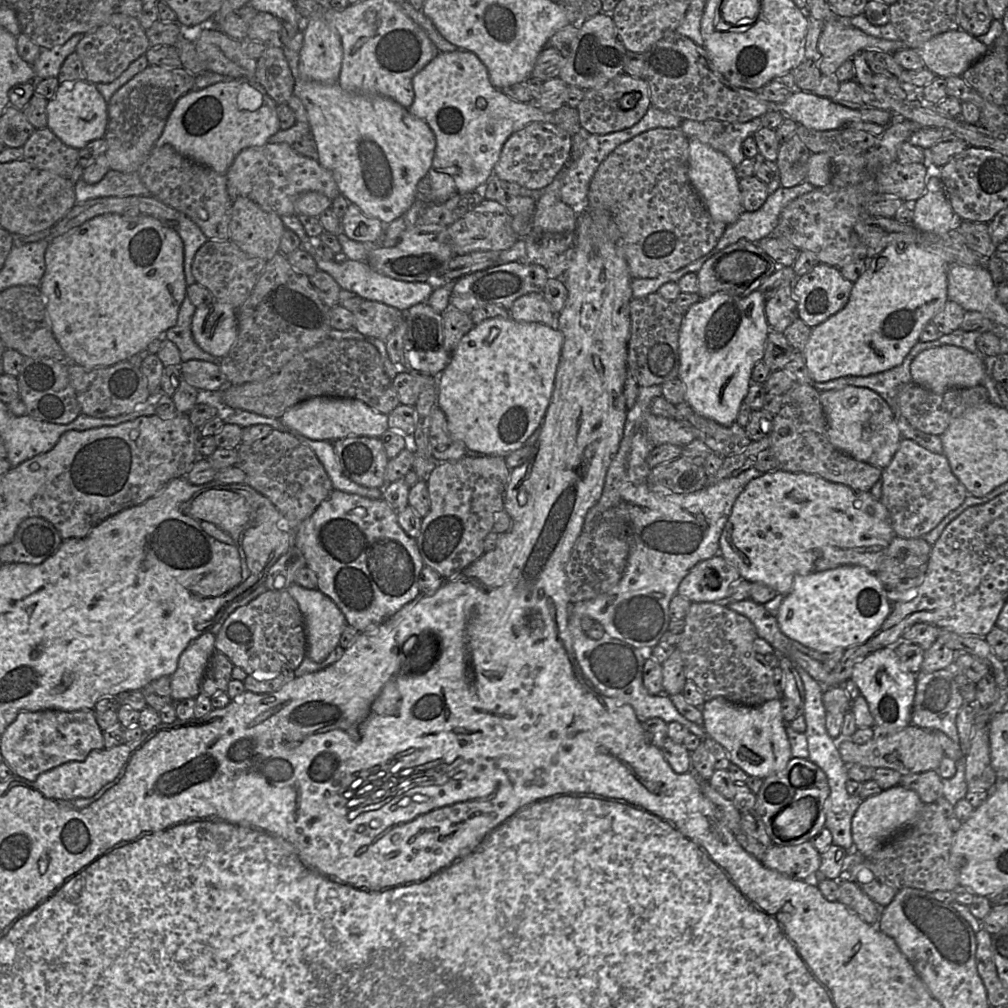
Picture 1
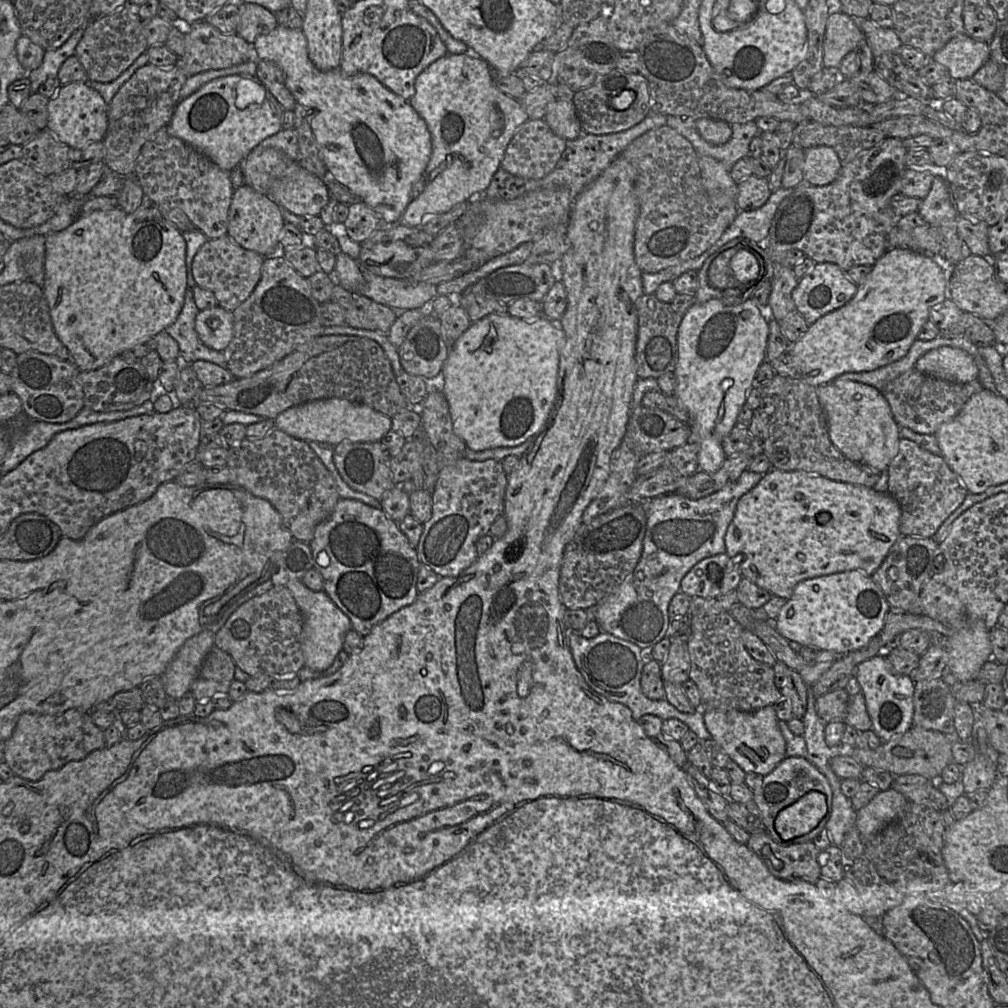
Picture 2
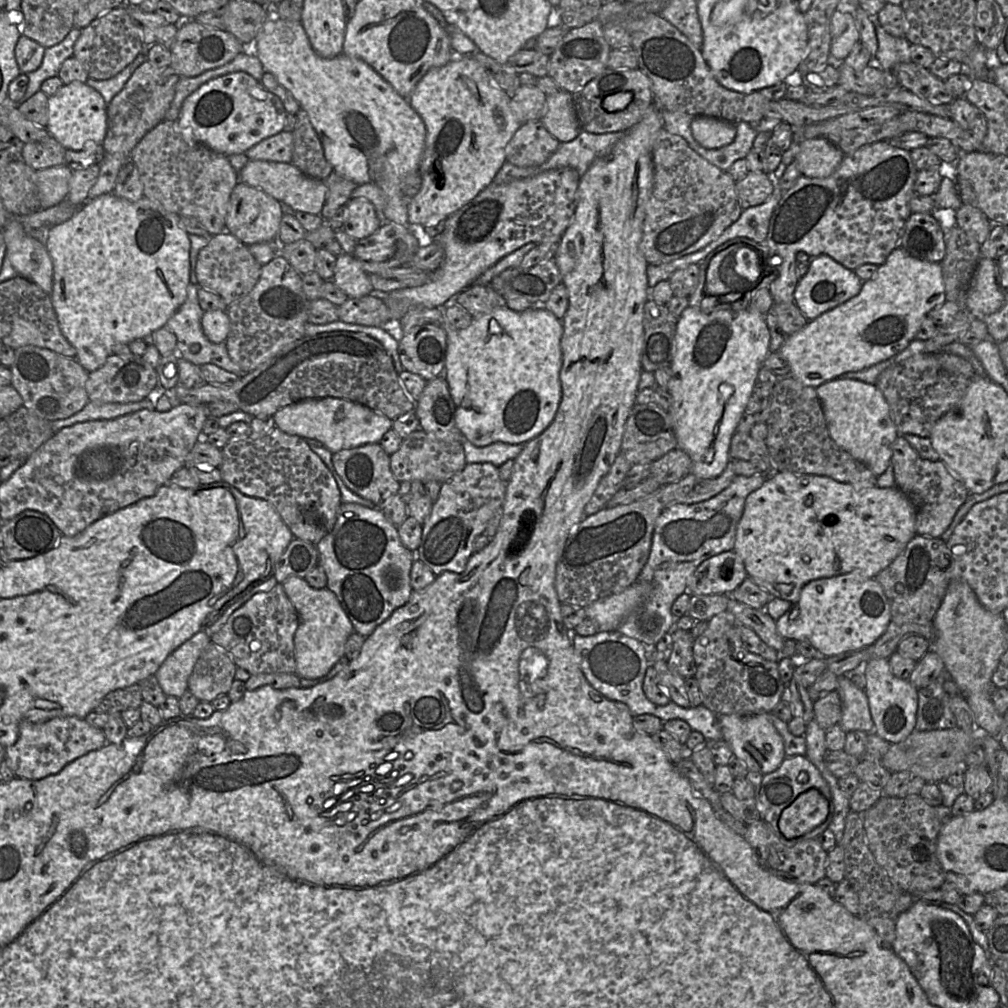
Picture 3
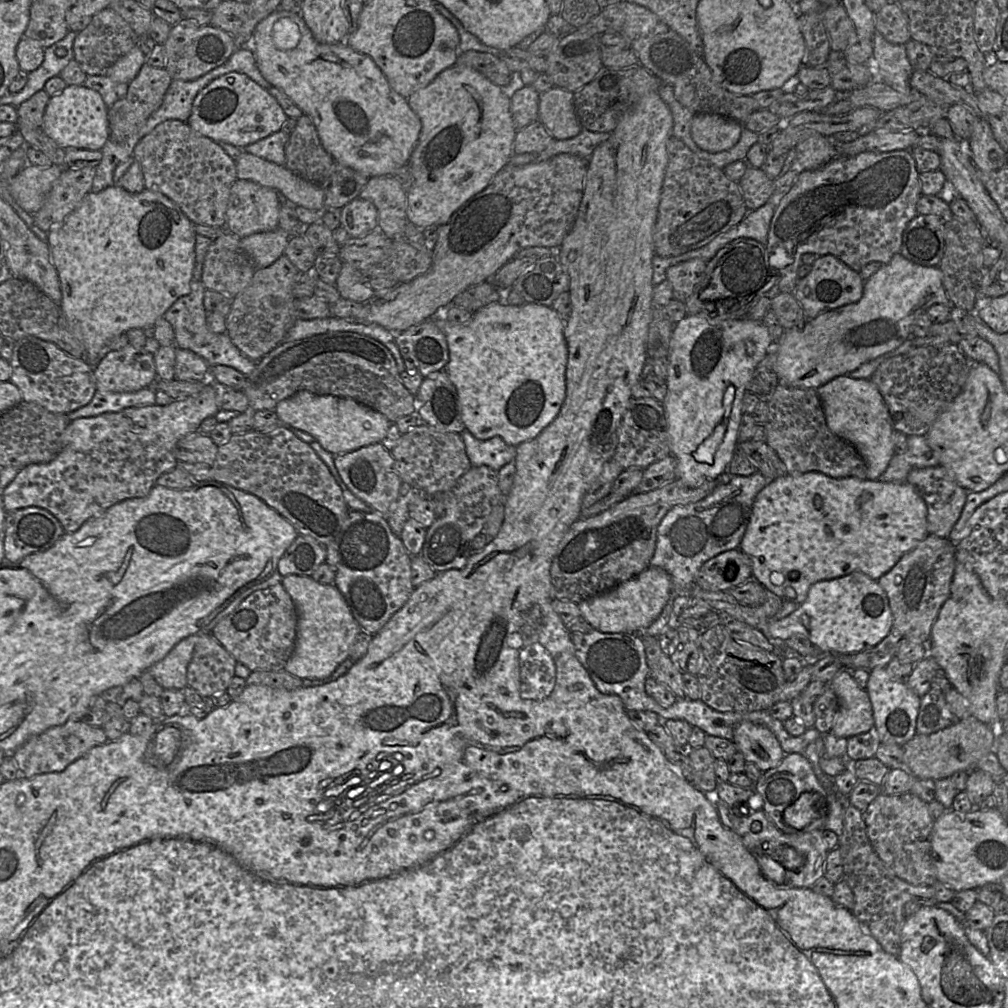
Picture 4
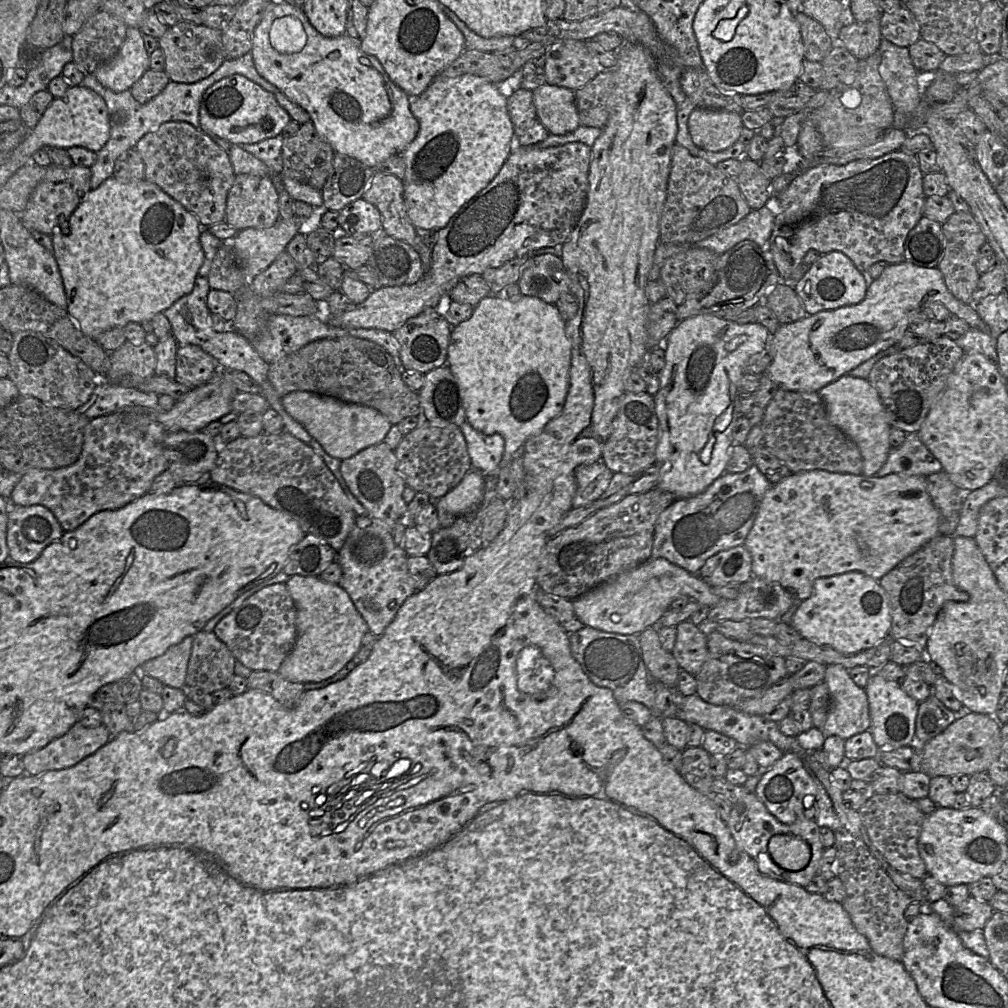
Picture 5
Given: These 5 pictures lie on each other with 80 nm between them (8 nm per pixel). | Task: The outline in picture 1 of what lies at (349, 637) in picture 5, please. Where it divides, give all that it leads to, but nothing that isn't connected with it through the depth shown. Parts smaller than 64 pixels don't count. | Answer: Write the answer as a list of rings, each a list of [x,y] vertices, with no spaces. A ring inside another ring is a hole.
[[[296,583],[286,589],[296,600],[304,616],[307,656],[323,662],[339,645],[347,624],[342,611],[318,589],[306,589]]]

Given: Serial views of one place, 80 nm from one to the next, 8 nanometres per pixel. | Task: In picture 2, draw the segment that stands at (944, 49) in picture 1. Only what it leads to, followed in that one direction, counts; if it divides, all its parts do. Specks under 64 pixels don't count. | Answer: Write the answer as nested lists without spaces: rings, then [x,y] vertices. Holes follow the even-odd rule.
[[[964,32],[930,58],[944,65],[950,77],[959,80],[972,78],[991,57],[989,43],[975,40]]]

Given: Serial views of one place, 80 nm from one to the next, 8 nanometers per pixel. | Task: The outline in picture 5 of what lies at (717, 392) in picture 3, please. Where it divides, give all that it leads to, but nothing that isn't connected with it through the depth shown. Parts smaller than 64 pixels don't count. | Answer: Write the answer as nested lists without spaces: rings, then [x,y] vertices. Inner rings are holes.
[[[710,314],[697,315],[679,321],[676,327],[669,333],[665,352],[665,366],[659,372],[660,389],[653,396],[660,426],[660,441],[656,448],[656,463],[654,463],[660,465],[660,481],[655,488],[672,493],[676,499],[691,498],[705,491],[717,478],[727,472],[726,466],[729,461],[729,450],[733,447],[732,432],[739,417],[739,414],[735,411],[735,401],[740,392],[746,392],[740,391],[740,382],[745,374],[744,366],[751,356],[765,350],[770,337],[771,334],[768,329],[758,322],[738,324],[734,321],[714,317]]]

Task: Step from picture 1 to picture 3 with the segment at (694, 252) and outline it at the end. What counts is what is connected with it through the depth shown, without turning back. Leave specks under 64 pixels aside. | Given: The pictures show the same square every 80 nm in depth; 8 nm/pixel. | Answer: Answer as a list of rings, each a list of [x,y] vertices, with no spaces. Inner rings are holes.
[[[661,129],[653,146],[654,184],[646,205],[640,249],[648,264],[660,265],[697,252],[716,240],[736,222],[744,210],[736,191],[736,181],[697,152],[680,135]]]

